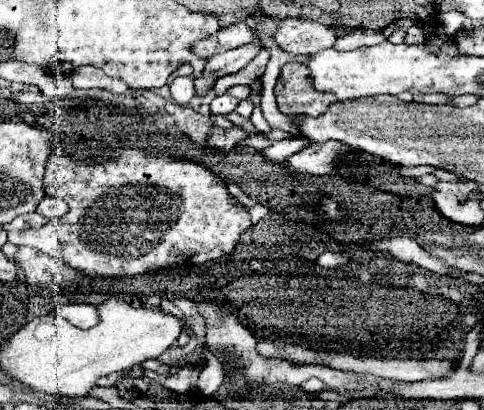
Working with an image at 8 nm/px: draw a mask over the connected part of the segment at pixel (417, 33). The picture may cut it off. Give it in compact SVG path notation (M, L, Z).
M419 25L409 27L407 37L405 37L405 43L407 43L407 45L417 45L417 43L423 43L423 41L425 41L425 33L423 33L423 29L421 29Z

